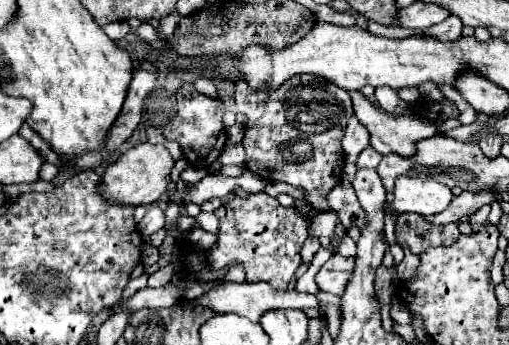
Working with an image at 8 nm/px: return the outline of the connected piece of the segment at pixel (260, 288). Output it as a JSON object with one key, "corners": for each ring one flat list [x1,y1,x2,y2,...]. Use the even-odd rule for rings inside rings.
{"corners":[[229,282,223,284,211,292,207,292,203,298,197,300,203,306,211,306,217,314,237,314,237,316,245,316,251,322,259,322,261,316,269,310,279,310,279,308,295,308,295,310,305,310,305,308,315,308,319,302,313,294,305,294,299,292,297,288,287,288,287,290,277,290,273,286,269,286,267,282,257,282,257,284,237,284,237,282]]}

